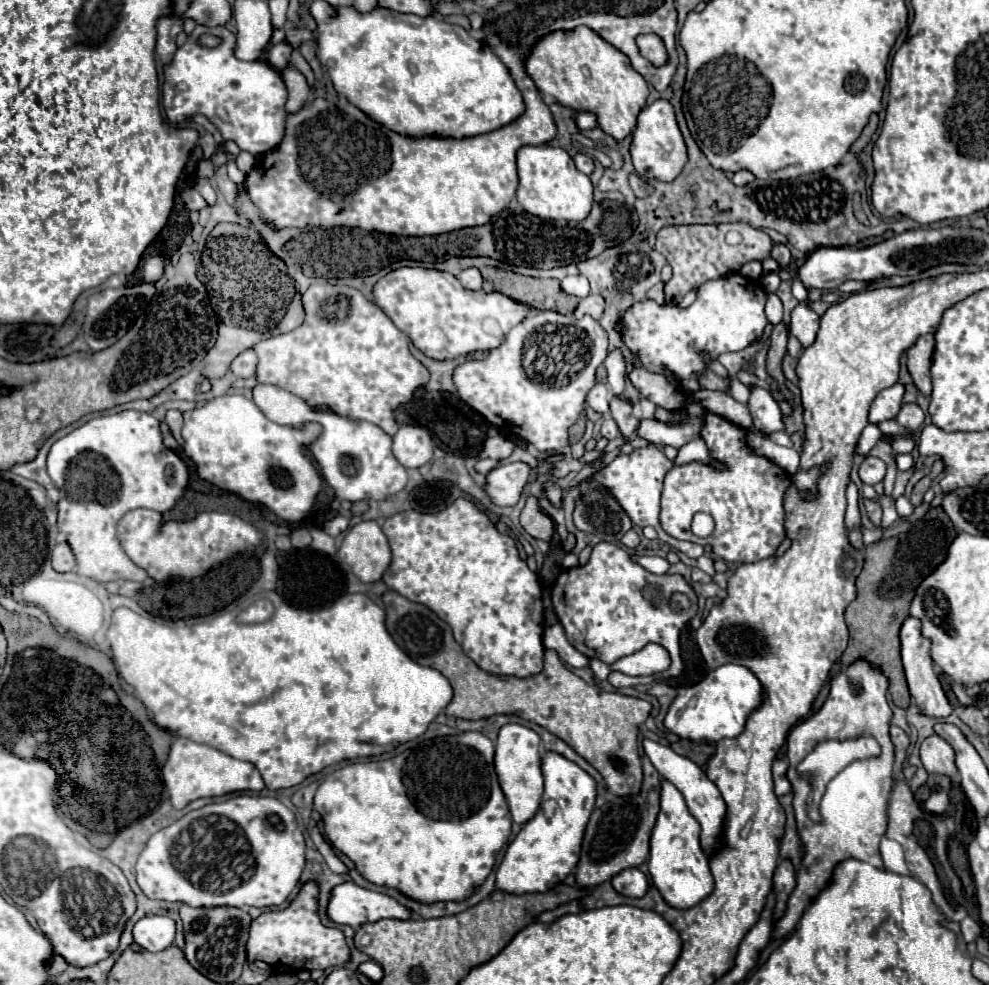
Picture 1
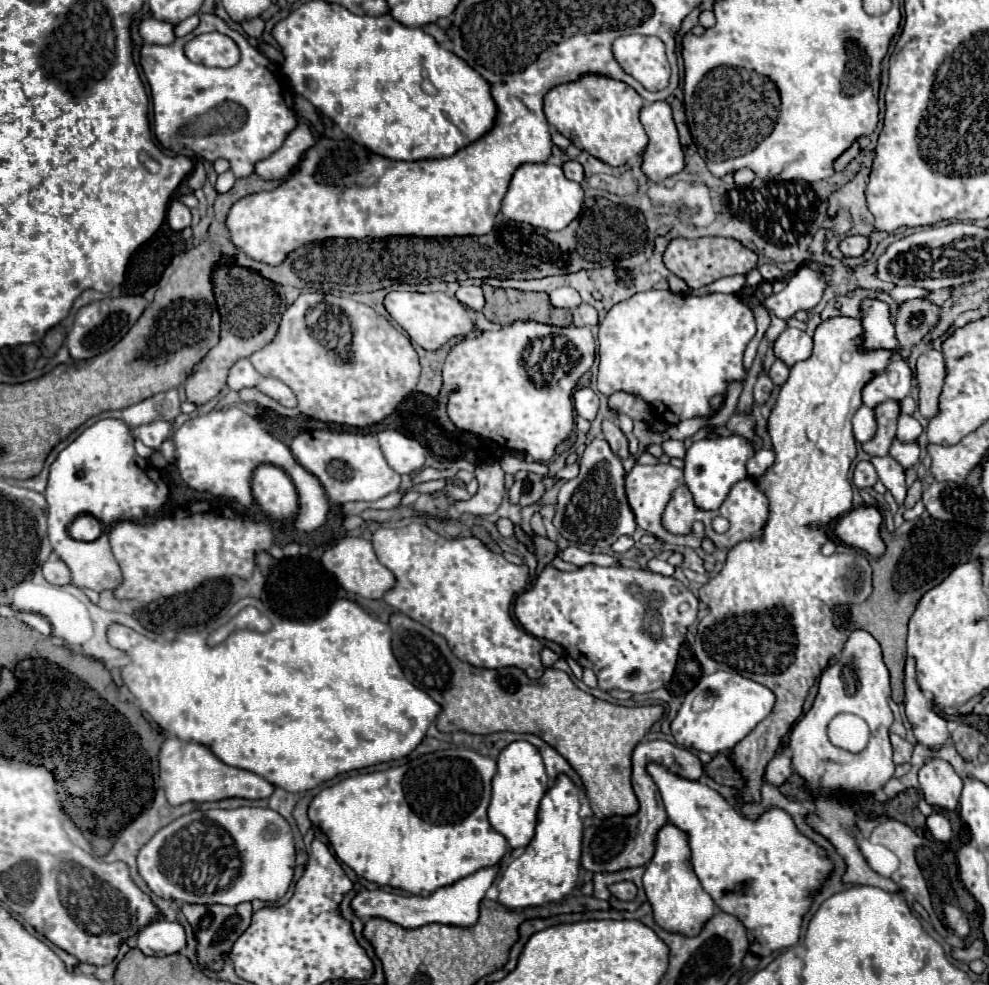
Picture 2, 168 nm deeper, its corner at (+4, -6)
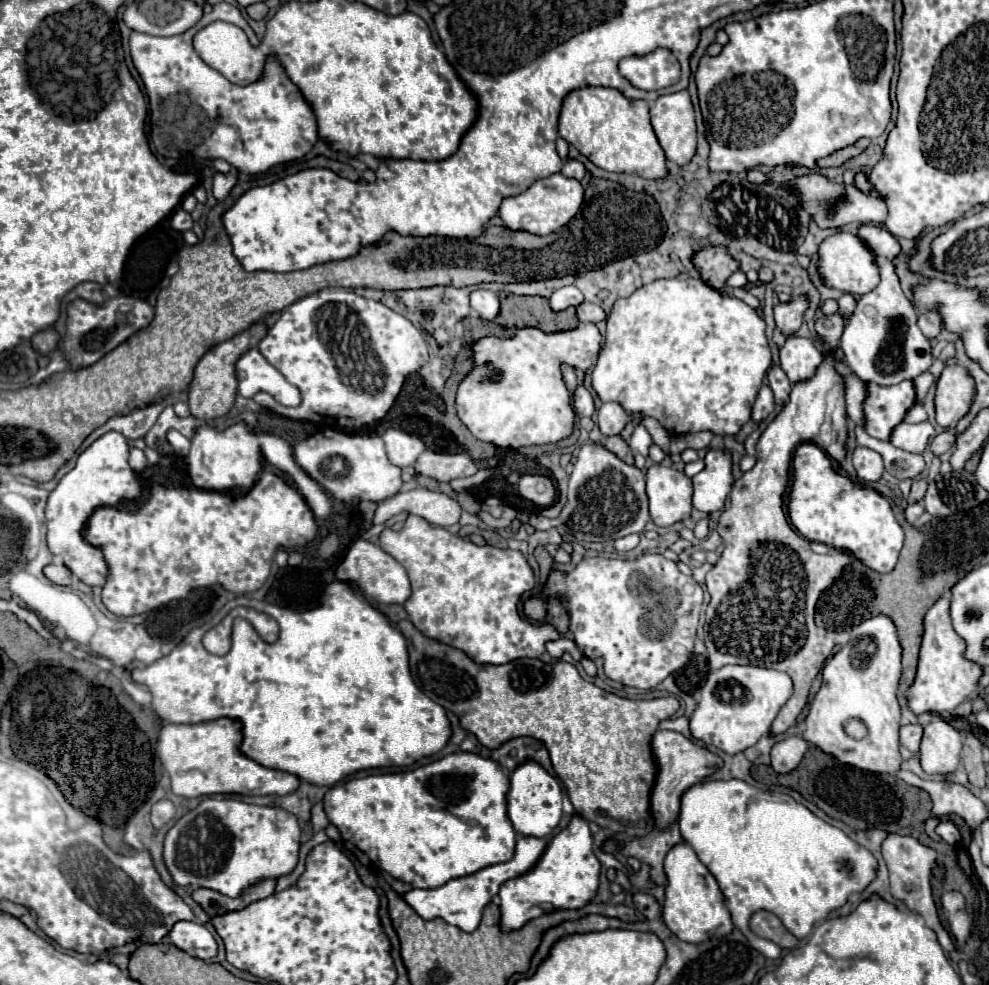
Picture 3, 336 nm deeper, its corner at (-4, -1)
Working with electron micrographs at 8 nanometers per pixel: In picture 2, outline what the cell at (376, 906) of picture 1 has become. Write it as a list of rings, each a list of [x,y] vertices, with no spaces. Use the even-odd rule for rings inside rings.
[[[497,866],[493,868],[483,868],[477,870],[475,874],[461,878],[459,882],[439,888],[437,892],[433,892],[427,898],[421,896],[397,896],[391,892],[383,892],[383,890],[363,890],[359,894],[353,896],[351,900],[351,910],[355,912],[355,916],[359,918],[385,918],[393,924],[399,924],[403,928],[419,928],[425,924],[451,924],[451,926],[473,926],[477,922],[479,916],[479,902],[483,900],[487,888],[493,884],[497,874]]]

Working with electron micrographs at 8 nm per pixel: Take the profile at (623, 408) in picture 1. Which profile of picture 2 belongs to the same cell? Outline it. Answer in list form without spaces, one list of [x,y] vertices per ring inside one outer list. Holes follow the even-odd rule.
[[[603,420],[603,434],[605,434],[609,446],[613,448],[613,452],[615,452],[619,458],[627,458],[627,456],[629,456],[627,436],[621,432],[621,428],[619,428],[613,420]]]

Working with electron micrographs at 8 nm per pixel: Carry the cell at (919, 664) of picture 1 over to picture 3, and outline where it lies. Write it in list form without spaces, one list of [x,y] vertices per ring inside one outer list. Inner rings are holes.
[[[935,717],[925,725],[921,741],[921,767],[929,775],[951,775],[959,767],[961,755],[961,733],[955,731],[941,717]]]

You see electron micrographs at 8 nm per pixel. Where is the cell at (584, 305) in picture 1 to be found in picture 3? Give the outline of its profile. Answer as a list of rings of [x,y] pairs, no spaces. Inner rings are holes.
[[[581,303],[577,307],[577,317],[581,323],[599,323],[605,319],[605,311],[593,303]]]

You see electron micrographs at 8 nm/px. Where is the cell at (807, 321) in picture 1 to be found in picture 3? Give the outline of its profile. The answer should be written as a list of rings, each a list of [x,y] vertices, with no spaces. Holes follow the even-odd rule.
[[[791,335],[781,347],[781,369],[787,373],[793,385],[811,379],[821,361],[821,353],[817,351],[811,339]]]

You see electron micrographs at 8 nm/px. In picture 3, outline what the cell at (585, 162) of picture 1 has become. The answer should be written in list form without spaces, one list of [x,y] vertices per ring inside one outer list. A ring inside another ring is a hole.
[[[567,161],[567,163],[563,165],[561,173],[563,173],[565,177],[573,177],[573,179],[581,181],[581,179],[585,177],[585,167],[583,167],[583,163],[579,163],[579,161]]]

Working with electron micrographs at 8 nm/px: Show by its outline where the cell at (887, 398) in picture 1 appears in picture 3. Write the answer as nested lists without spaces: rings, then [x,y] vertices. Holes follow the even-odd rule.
[[[859,225],[857,237],[875,255],[875,265],[879,267],[881,283],[871,293],[859,297],[853,315],[847,319],[841,337],[841,351],[845,355],[845,363],[865,383],[873,381],[881,385],[895,385],[905,379],[915,379],[919,373],[931,367],[933,357],[929,339],[917,327],[917,311],[913,311],[913,303],[901,291],[899,277],[895,273],[893,259],[901,253],[901,245],[887,229],[879,225]],[[871,355],[881,357],[871,361]]]

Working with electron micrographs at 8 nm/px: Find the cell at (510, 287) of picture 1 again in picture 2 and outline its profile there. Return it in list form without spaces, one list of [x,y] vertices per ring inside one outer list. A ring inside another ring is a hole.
[[[483,284],[483,294],[485,294],[483,314],[493,322],[511,324],[515,320],[537,320],[555,326],[573,324],[571,310],[555,308],[545,292],[523,292]]]

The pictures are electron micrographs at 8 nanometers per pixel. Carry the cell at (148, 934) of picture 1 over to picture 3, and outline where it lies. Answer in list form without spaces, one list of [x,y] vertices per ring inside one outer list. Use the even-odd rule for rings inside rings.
[[[197,921],[177,923],[173,931],[167,935],[167,939],[179,949],[183,949],[185,953],[189,953],[191,957],[197,957],[203,961],[211,961],[217,955],[215,937],[207,931],[207,927],[203,927]]]

